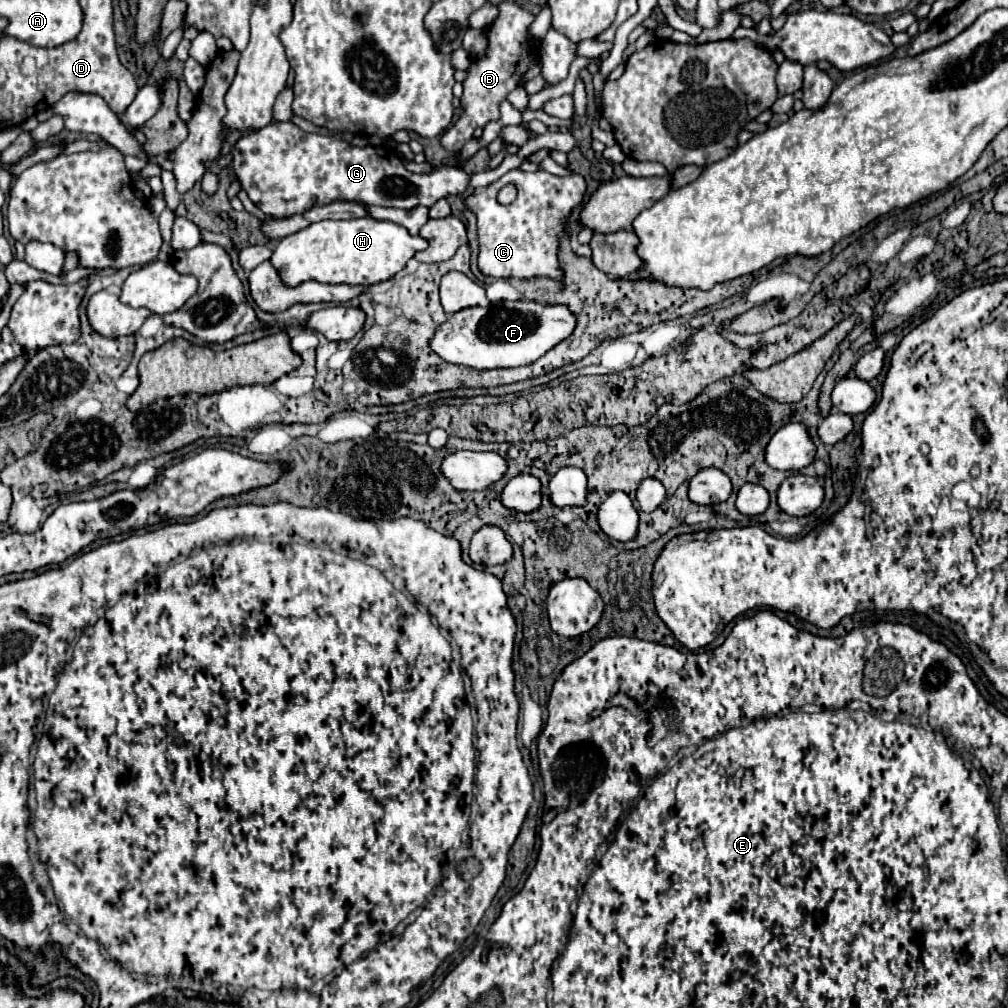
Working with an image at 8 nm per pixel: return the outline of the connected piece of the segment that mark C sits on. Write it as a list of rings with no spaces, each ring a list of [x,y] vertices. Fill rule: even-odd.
[[[509,171],[489,187],[475,191],[473,195],[467,197],[465,209],[473,211],[477,215],[477,233],[479,233],[479,271],[487,277],[497,277],[497,279],[533,279],[533,277],[549,277],[555,281],[563,281],[565,273],[559,265],[559,237],[567,229],[567,219],[571,211],[583,203],[587,191],[587,183],[581,175],[567,175],[567,177],[557,177],[547,171],[535,171],[535,173],[525,173],[525,171]],[[515,183],[519,195],[511,205],[501,205],[497,201],[497,191],[507,185]]]

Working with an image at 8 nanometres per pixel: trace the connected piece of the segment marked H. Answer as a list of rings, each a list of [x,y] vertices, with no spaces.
[[[363,217],[311,223],[307,229],[301,229],[291,237],[283,237],[283,241],[275,245],[269,261],[279,271],[281,279],[291,287],[311,279],[321,283],[375,285],[393,279],[407,265],[407,261],[423,249],[427,249],[427,241],[419,235],[413,237],[401,225]]]

